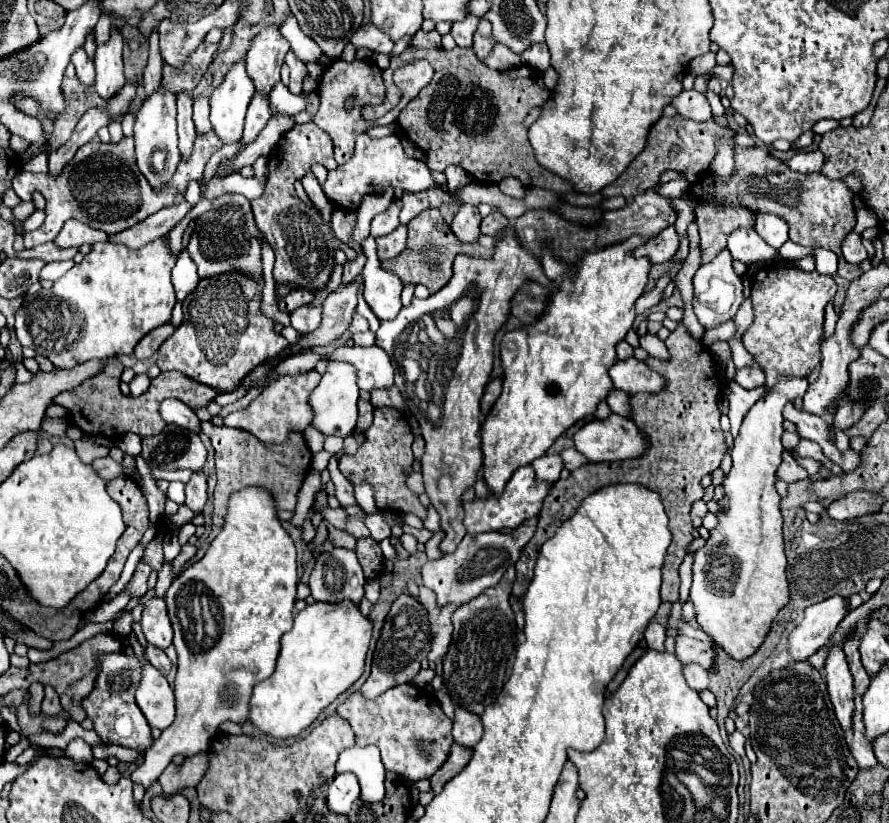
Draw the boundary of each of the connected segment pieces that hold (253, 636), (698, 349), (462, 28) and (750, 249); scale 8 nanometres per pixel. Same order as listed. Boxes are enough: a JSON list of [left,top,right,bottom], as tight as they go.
[[131,486,297,788],[513,326,725,602],[451,14,479,48],[727,228,784,264]]

